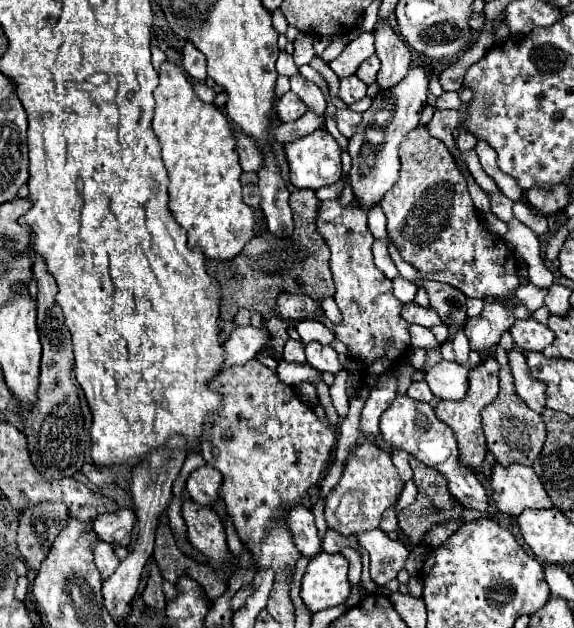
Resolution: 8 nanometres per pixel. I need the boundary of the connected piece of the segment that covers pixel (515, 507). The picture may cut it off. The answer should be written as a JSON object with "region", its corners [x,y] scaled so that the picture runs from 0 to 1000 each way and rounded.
{"region":[[[864,739],[854,755],[861,806],[889,822],[906,822],[916,809],[962,809],[948,774],[923,742]]]}

